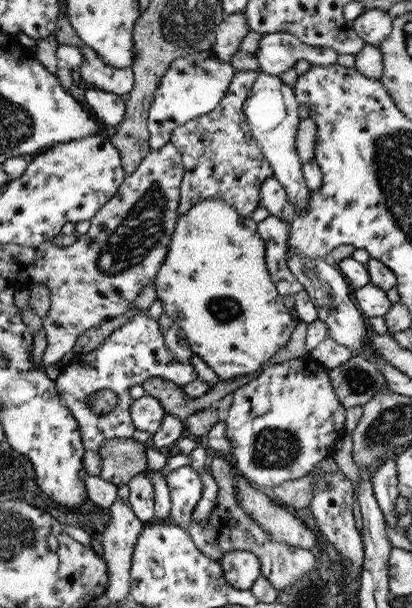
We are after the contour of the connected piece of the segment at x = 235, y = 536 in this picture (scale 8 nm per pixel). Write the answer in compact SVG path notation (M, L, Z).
M218 455L211 457L209 471L218 487L215 504L209 511L205 525L201 525L201 522L192 519L187 525L188 530L186 531L193 545L201 550L201 553L212 560L218 560L223 556L223 553L231 550L243 550L253 553L260 563L260 575L267 579L267 582L275 591L285 589L287 585L314 569L317 559L313 553L285 542L271 540L269 534L251 518L251 514L247 514L239 506L237 488L233 484L233 467L227 458Z

